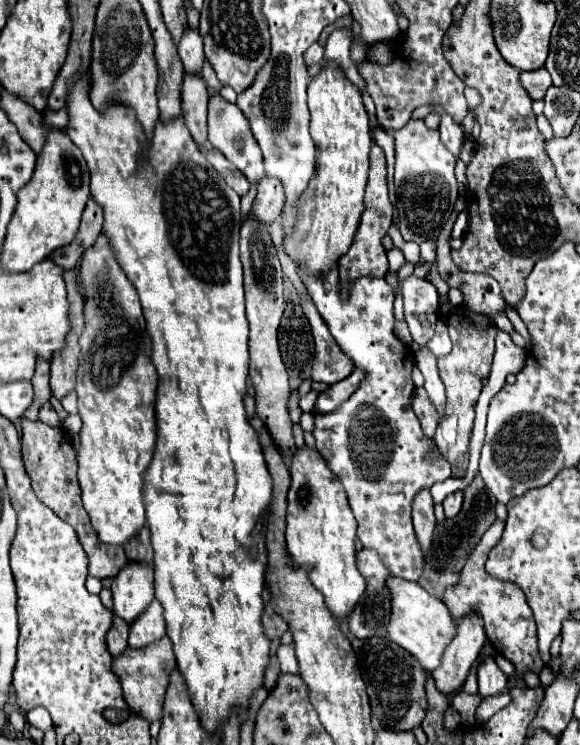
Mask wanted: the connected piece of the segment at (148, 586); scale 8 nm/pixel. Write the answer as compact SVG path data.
M128 561L112 581L114 613L132 623L154 599L154 567Z

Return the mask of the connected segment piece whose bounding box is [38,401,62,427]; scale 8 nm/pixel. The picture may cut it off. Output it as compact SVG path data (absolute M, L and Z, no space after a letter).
M46 401L46 403L40 407L40 411L38 411L38 419L40 419L42 423L48 423L48 425L52 425L52 427L58 427L58 425L62 425L62 421L58 419L58 415L56 415L56 411L52 409L50 401Z

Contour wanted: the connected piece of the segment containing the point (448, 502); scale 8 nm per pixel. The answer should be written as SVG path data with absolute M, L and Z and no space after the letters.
M462 491L450 493L450 495L444 499L442 505L444 505L446 517L454 517L454 515L460 511L460 507L462 507Z

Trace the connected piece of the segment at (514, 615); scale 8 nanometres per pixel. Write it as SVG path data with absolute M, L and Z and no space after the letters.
M496 519L492 523L492 527L482 535L480 543L468 555L468 561L466 561L462 575L460 575L460 583L444 593L444 605L450 609L452 617L464 617L470 611L478 611L484 619L484 631L486 631L488 641L494 645L494 649L500 655L504 655L508 661L514 663L516 675L522 677L522 673L528 671L528 669L534 671L534 673L540 673L544 663L542 663L540 653L538 653L534 615L532 615L532 609L526 603L522 589L516 583L500 581L496 577L488 575L486 569L484 569L488 553L500 541L502 531L504 531L504 521Z

